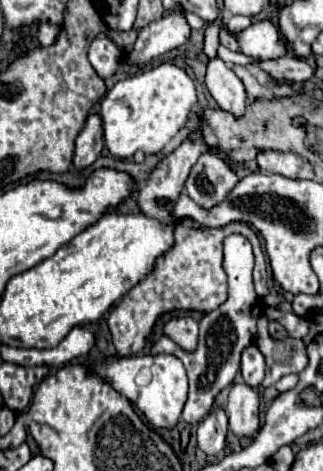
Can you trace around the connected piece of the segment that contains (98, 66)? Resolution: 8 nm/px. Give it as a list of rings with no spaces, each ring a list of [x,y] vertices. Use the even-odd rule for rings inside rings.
[[[100,33],[92,43],[90,43],[90,51],[88,51],[88,59],[92,63],[92,67],[96,69],[96,73],[106,79],[110,75],[114,75],[118,63],[120,63],[120,49],[116,47],[116,43],[106,35]]]

